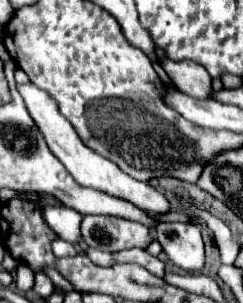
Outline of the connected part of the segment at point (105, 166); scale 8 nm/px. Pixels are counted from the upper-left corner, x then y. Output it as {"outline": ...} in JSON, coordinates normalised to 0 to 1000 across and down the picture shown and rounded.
{"outline":[[[119,271],[119,277],[95,277],[95,284],[70,284],[70,297],[78,297],[78,310],[95,317],[103,350],[111,350],[128,389],[144,396],[144,409],[152,409],[160,429],[169,429],[169,442],[185,449],[210,502],[259,535],[259,548],[276,554],[276,568],[292,568],[300,594],[309,594],[325,614],[342,614],[342,620],[383,620],[383,627],[416,627],[416,634],[457,640],[457,647],[473,647],[473,653],[506,653],[506,660],[523,660],[523,667],[588,686],[588,693],[621,693],[621,700],[638,700],[638,706],[687,700],[695,667],[687,667],[687,653],[679,653],[663,634],[646,634],[630,614],[613,614],[613,607],[597,607],[597,601],[547,594],[547,587],[523,581],[506,561],[490,561],[481,541],[465,541],[457,528],[424,521],[424,515],[399,508],[391,495],[358,488],[358,482],[333,469],[333,455],[317,449],[317,436],[309,436],[309,422],[292,416],[292,403],[284,403],[267,383],[243,376],[226,330],[210,330],[210,317],[202,317],[185,297],[144,290],[128,271]]]}

